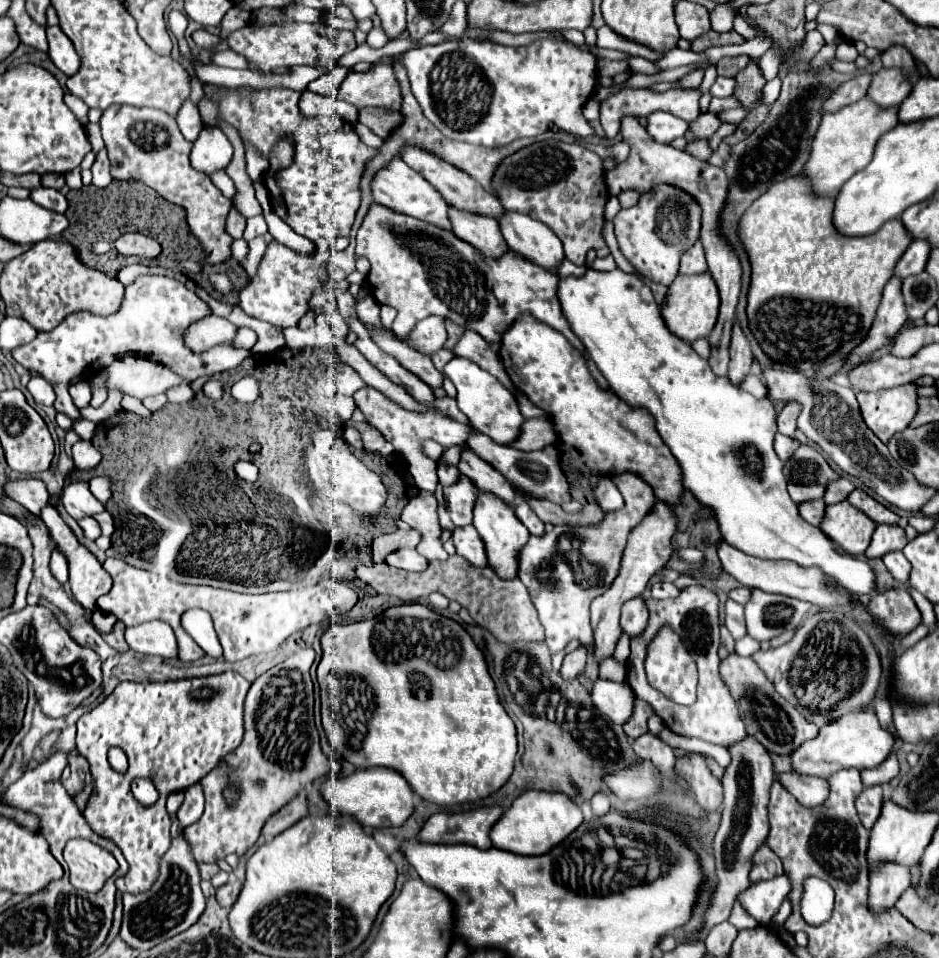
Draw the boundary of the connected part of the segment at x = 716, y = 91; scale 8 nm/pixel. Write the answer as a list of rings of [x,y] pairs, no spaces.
[[[717,78],[715,84],[711,86],[711,96],[717,96],[717,98],[727,98],[727,96],[733,96],[733,90],[735,90],[735,78]]]

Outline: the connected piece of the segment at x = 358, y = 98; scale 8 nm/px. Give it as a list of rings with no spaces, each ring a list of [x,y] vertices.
[[[373,66],[369,72],[349,72],[339,88],[341,100],[353,104],[355,108],[381,106],[381,108],[401,108],[401,92],[393,74],[393,66]]]

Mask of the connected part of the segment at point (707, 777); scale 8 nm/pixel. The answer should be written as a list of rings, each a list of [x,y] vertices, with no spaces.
[[[699,752],[685,754],[675,760],[675,772],[691,786],[697,802],[707,812],[721,812],[723,806],[723,786],[721,780],[713,776],[707,766],[707,758]]]

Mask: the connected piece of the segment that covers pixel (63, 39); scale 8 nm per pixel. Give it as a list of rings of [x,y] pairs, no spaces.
[[[49,26],[47,28],[47,40],[49,40],[49,56],[51,60],[55,62],[55,66],[65,72],[67,76],[73,76],[81,62],[79,62],[79,56],[71,44],[71,40],[63,34],[63,30],[59,26]]]

